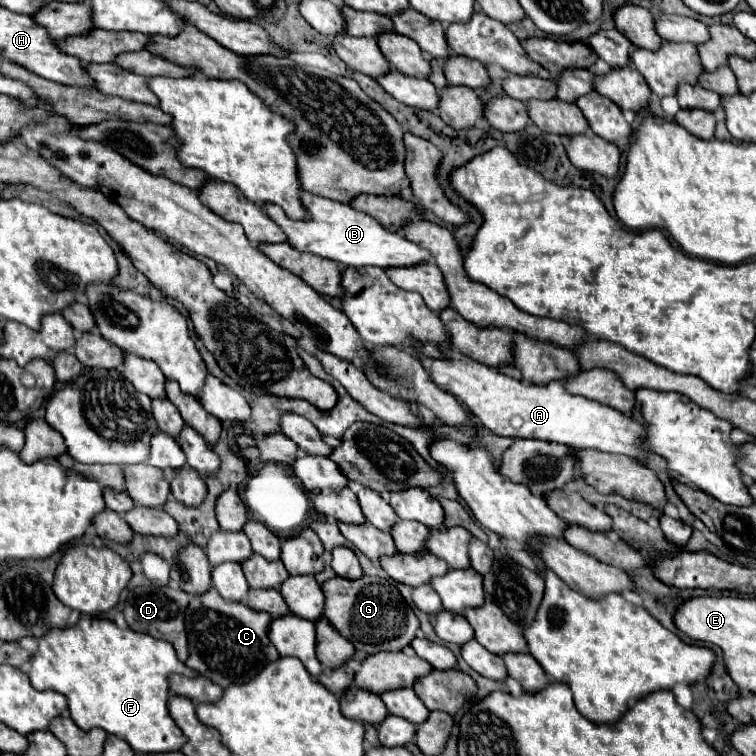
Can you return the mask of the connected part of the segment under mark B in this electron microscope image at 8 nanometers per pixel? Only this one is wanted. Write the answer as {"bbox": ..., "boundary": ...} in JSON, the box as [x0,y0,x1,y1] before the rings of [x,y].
{"bbox":[262,191,430,269],"boundary":[[[302,191],[300,201],[310,215],[306,221],[292,221],[284,215],[284,211],[272,203],[264,203],[262,211],[286,233],[288,243],[300,251],[300,253],[312,253],[336,263],[342,263],[346,267],[366,267],[366,265],[376,265],[382,269],[388,267],[412,267],[424,261],[430,261],[428,251],[420,249],[416,243],[408,241],[400,233],[390,233],[386,231],[376,219],[372,219],[366,213],[356,211],[350,205],[344,205],[340,201],[330,201],[320,195]]]}

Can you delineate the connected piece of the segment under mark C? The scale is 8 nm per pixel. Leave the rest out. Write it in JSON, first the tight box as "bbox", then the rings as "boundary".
{"bbox":[186,589,280,689],"boundary":[[[216,589],[196,595],[190,599],[186,611],[186,633],[190,643],[190,657],[186,665],[200,671],[200,675],[208,677],[222,689],[248,683],[258,675],[258,669],[264,669],[268,663],[280,659],[276,647],[268,639],[270,623],[272,615],[252,611],[242,603],[228,603],[216,593]]]}

